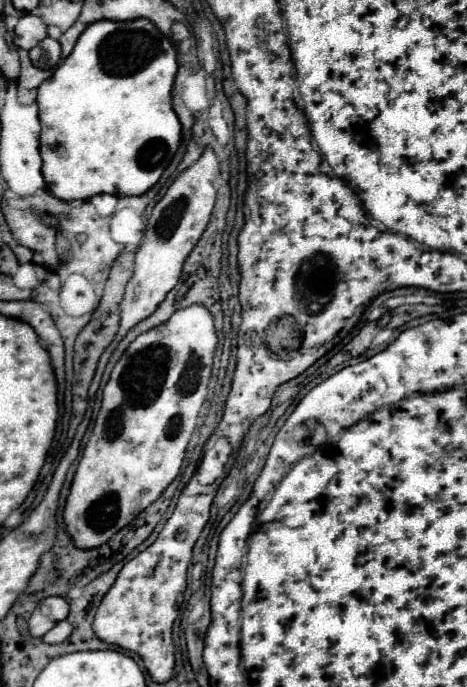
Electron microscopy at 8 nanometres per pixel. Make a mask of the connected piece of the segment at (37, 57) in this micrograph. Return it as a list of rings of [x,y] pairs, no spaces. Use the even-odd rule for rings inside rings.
[[[46,37],[40,41],[40,45],[30,49],[30,59],[40,69],[54,69],[60,63],[60,43],[52,37]]]

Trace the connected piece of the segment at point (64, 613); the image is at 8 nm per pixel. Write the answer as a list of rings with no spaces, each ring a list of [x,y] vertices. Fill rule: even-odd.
[[[46,597],[44,601],[40,601],[40,605],[34,609],[34,613],[28,621],[32,637],[42,637],[56,623],[64,621],[68,617],[68,609],[70,609],[70,605],[64,597]]]

